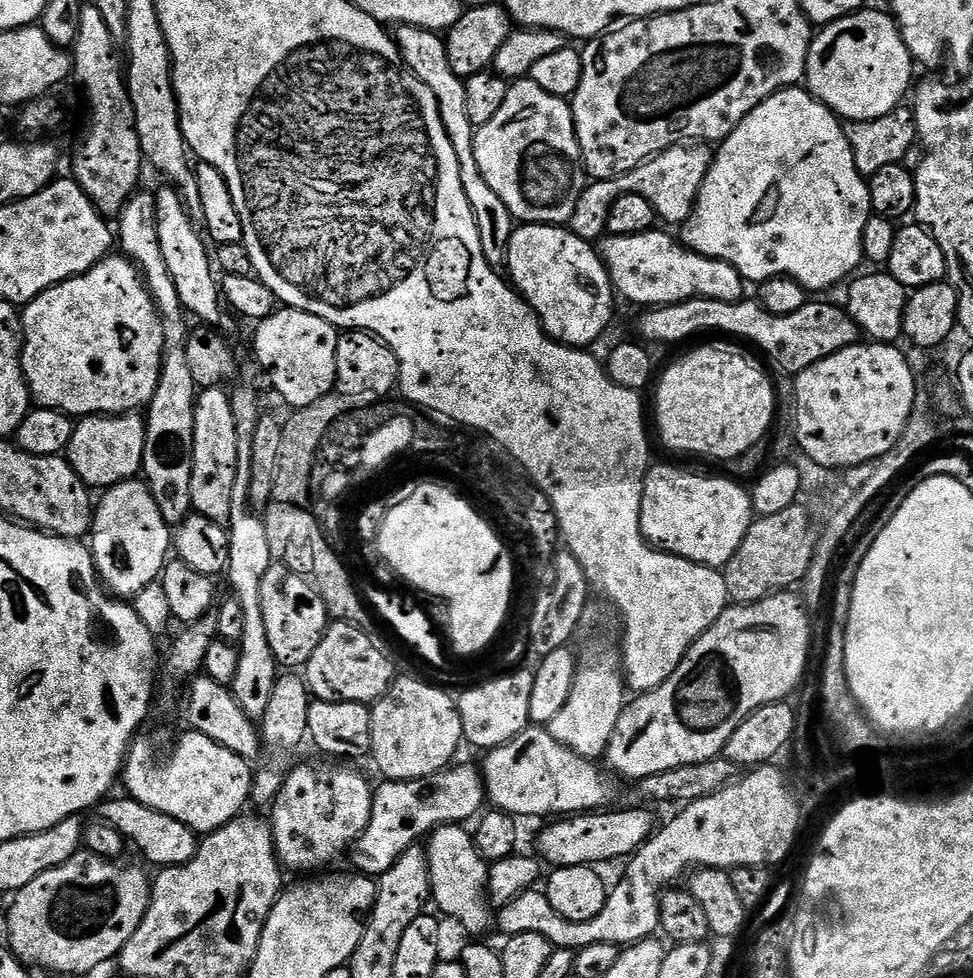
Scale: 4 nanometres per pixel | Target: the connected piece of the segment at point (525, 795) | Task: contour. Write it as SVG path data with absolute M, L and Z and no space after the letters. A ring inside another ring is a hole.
M529 726L508 744L491 749L484 764L482 777L487 801L497 810L517 818L532 816L581 815L606 807L616 796L616 788L611 780L601 772L595 761L582 758L568 747L562 746L548 730L542 726Z

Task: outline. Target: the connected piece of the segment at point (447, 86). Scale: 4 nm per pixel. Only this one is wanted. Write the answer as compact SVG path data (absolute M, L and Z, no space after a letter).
M426 28L399 29L394 39L400 47L400 53L404 64L418 79L436 95L436 101L442 114L442 122L448 131L450 142L454 146L454 154L458 154L460 173L462 174L462 190L466 190L466 198L472 207L472 213L478 226L478 238L482 238L482 254L486 254L486 262L490 266L500 270L508 263L508 251L510 250L510 238L514 231L514 221L510 210L506 210L506 202L490 190L486 178L482 178L482 170L478 170L478 162L474 158L474 138L477 125L470 122L470 113L466 110L466 86L464 80L458 74L454 74L450 68L450 58L446 54L446 40L443 35L430 32Z

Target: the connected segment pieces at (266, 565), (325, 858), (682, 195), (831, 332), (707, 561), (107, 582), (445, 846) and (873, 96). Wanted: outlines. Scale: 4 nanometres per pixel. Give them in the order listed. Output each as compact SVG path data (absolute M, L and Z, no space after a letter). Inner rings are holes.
M240 388L231 391L232 409L234 410L234 422L236 423L236 437L238 438L238 458L236 459L236 473L234 474L234 494L230 506L230 518L226 525L230 538L230 558L226 579L232 587L231 595L242 606L243 629L239 642L240 657L238 658L238 670L234 674L234 682L230 685L232 697L238 702L238 706L253 722L259 721L262 714L266 714L266 705L270 702L270 694L274 691L274 682L278 675L278 665L274 658L274 650L270 650L270 638L266 638L266 622L262 618L262 578L266 578L266 570L270 570L273 564L270 554L270 542L266 538L266 526L261 513L252 507L250 498L250 466L252 465L252 439L254 438L254 426L260 421L262 409L260 409L260 396L256 392L247 392Z
M302 765L284 777L282 790L270 805L270 823L272 826L272 841L276 847L276 859L285 869L292 872L312 874L315 868L324 868L331 860L336 860L347 848L351 849L360 835L366 830L372 813L372 794L374 788L364 776L352 770L332 770L328 766Z
M703 143L678 144L675 148L668 148L657 156L652 156L645 164L639 164L634 170L618 178L589 183L584 189L582 198L578 198L576 212L570 221L571 232L589 242L596 242L596 239L599 241L605 235L608 226L610 206L614 206L614 202L627 192L642 194L642 198L646 198L646 202L654 206L657 217L663 223L665 220L668 224L684 225L694 210L700 187L710 170L713 159L713 149Z
M745 298L730 302L717 300L687 300L681 304L668 304L665 308L648 308L640 316L640 332L645 336L645 341L653 340L656 344L676 344L679 340L688 340L699 332L725 332L728 336L741 336L752 344L757 344L770 359L776 360L780 368L785 368L791 374L805 372L812 364L822 362L830 354L843 348L849 348L861 343L862 333L854 318L843 307L836 304L815 304L809 302L802 306L802 310L794 310L794 314L775 316L770 314L755 299Z
M656 468L644 479L640 503L640 529L644 539L662 552L681 556L695 564L723 569L734 550L742 546L746 530L752 525L754 513L747 487L716 476L695 476L680 468Z
M143 479L124 480L107 489L94 508L90 529L90 551L96 573L111 595L131 598L157 583L170 549L174 544L173 529L162 518L158 502Z
M458 824L443 825L431 833L426 840L426 851L428 854L428 873L432 883L431 899L452 920L457 920L466 931L469 937L480 938L484 931L494 924L494 912L488 903L488 866L489 861L481 856L476 848L476 842L471 831L467 827Z
M868 11L854 12L851 16L835 20L833 24L823 25L815 33L812 47L808 49L807 91L848 122L873 120L890 114L895 108L901 107L903 100L900 99L907 94L908 87L912 84L914 61L906 42L900 37L895 19L887 11Z

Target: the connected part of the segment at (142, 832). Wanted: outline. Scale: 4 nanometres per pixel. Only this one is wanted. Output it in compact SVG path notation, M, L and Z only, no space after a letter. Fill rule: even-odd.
M120 794L117 800L112 799L105 799L99 805L99 819L118 830L118 834L124 837L129 845L134 844L150 863L156 864L157 869L182 866L192 861L198 847L198 836L186 826L182 826L178 818L170 818L158 810L150 810L150 806L142 806L142 802L133 800L127 794Z

